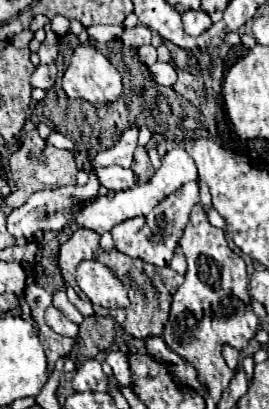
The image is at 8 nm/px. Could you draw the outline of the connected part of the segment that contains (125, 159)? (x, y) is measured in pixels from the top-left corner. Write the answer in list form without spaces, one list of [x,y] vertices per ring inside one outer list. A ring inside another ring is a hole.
[[[132,125],[128,127],[120,141],[110,149],[110,151],[100,151],[94,159],[92,159],[92,169],[96,167],[106,167],[106,165],[122,165],[122,167],[130,167],[132,165],[132,155],[136,151],[136,141],[138,141],[138,127]]]

